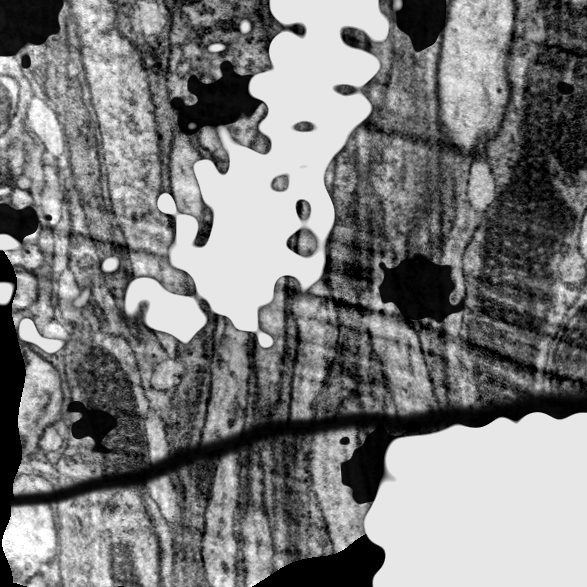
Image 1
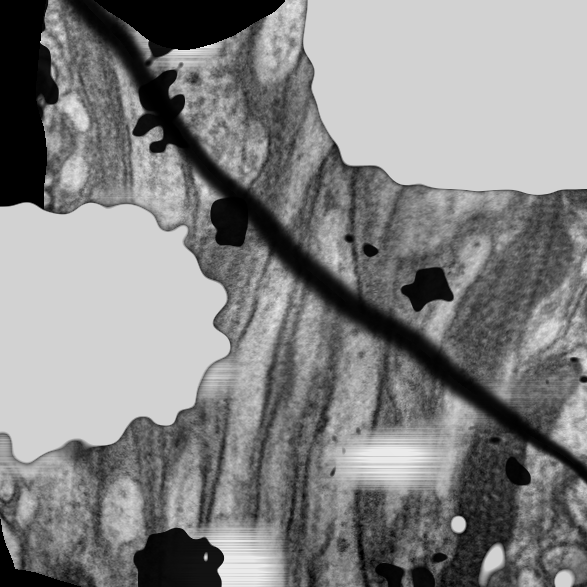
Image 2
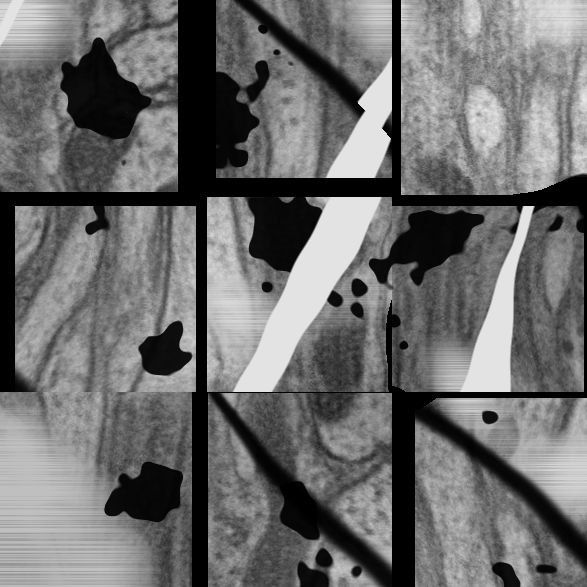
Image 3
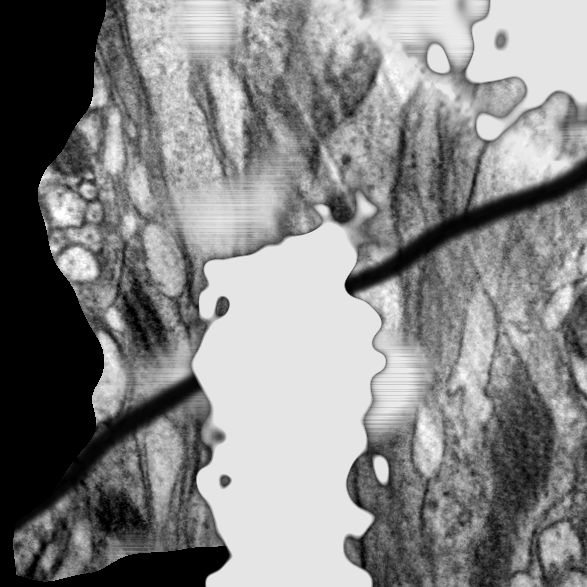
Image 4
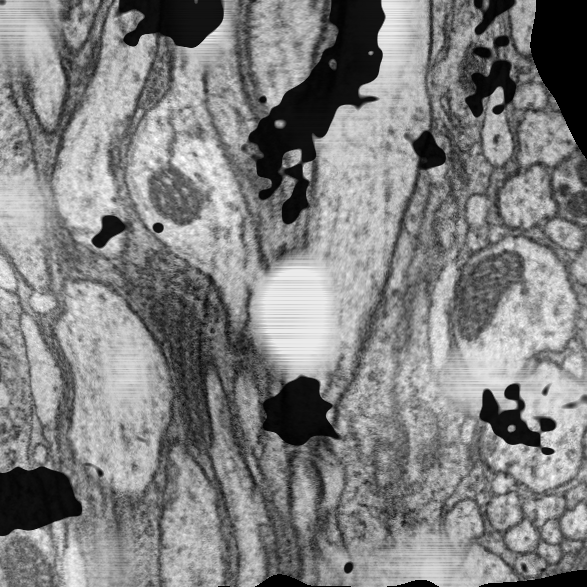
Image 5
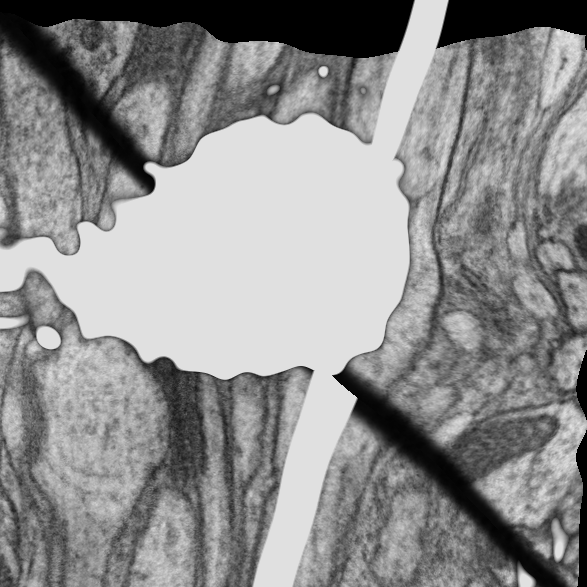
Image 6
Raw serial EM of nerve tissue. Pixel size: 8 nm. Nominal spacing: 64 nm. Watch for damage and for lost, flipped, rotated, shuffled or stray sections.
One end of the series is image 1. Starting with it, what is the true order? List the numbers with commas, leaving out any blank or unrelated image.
1, 2, 3, 4, 5, 6

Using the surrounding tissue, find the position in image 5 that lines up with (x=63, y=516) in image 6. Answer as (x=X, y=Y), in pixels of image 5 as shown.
(x=90, y=490)

